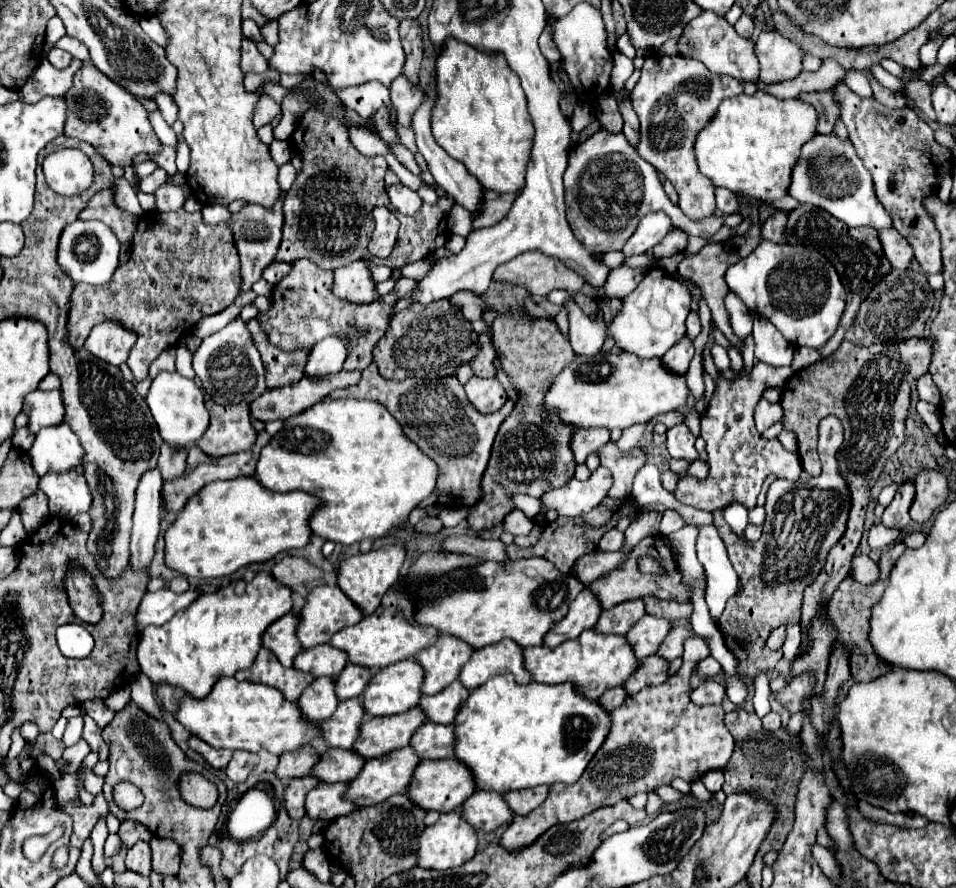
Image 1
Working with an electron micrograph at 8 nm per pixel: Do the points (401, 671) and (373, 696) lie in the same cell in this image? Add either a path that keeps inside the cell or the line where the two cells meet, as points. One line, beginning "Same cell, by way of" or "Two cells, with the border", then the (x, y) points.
Same cell, by way of (390, 683)

